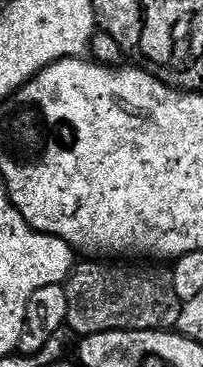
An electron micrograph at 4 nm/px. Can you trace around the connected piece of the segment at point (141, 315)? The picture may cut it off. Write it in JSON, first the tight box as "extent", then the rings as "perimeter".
{"extent":[64,259,183,334],"perimeter":[[[86,259],[75,264],[74,272],[66,278],[64,288],[68,295],[66,325],[75,334],[115,333],[116,331],[170,331],[182,314],[183,301],[176,295],[174,275],[169,268],[161,269],[158,263],[114,263],[105,265],[102,259]]]}

